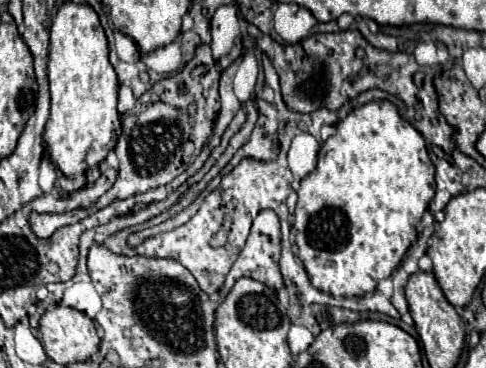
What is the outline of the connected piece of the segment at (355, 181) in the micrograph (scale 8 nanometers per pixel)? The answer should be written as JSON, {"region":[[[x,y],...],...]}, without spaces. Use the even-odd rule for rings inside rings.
{"region":[[[374,100],[354,108],[338,122],[336,134],[322,144],[316,168],[300,182],[298,190],[294,242],[312,286],[336,298],[354,298],[374,292],[378,280],[392,276],[406,250],[416,240],[418,222],[428,210],[434,190],[434,164],[430,162],[424,138],[398,114],[398,108],[388,100]]]}

